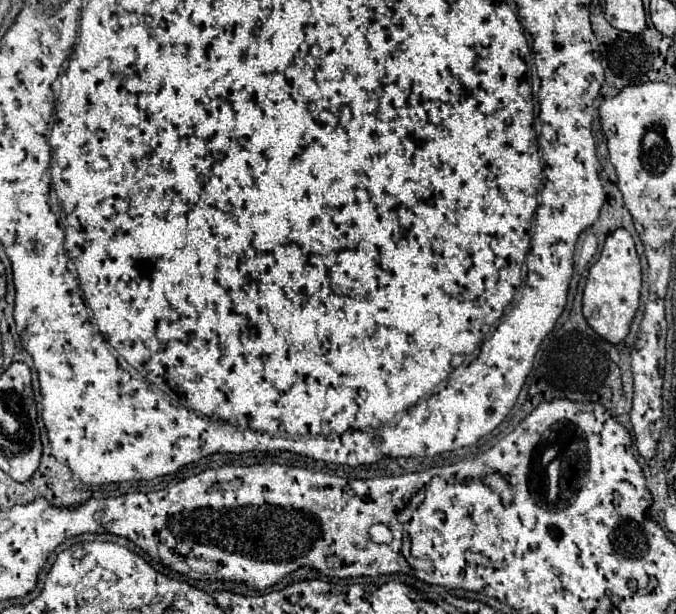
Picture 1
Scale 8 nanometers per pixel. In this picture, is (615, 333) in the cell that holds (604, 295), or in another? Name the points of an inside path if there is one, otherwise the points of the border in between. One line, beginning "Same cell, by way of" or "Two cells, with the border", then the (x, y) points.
Same cell, by way of (614, 306), (614, 325)

